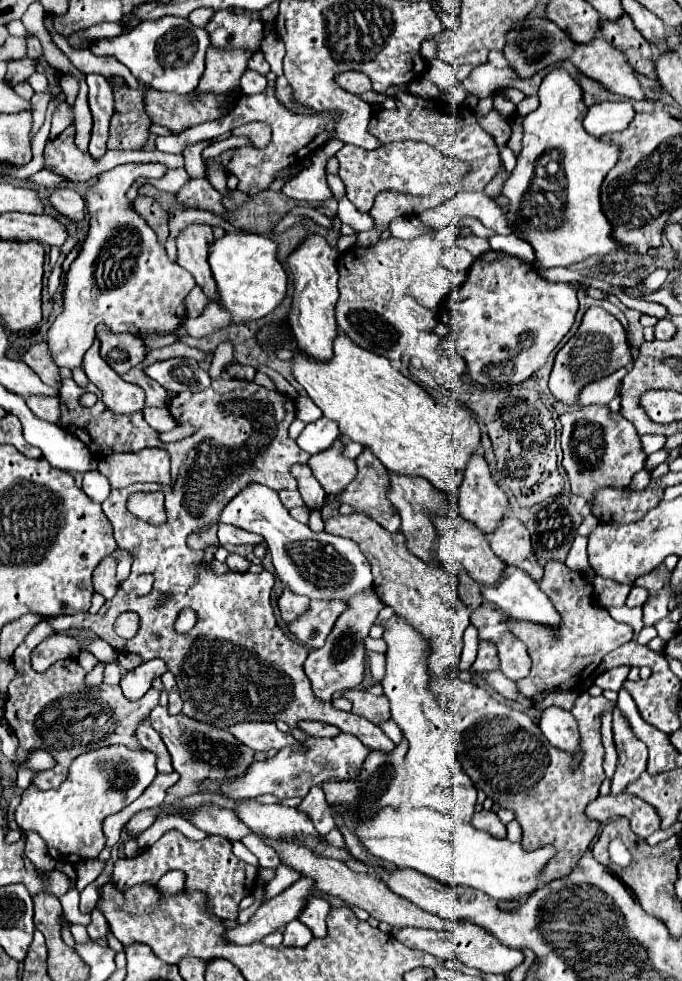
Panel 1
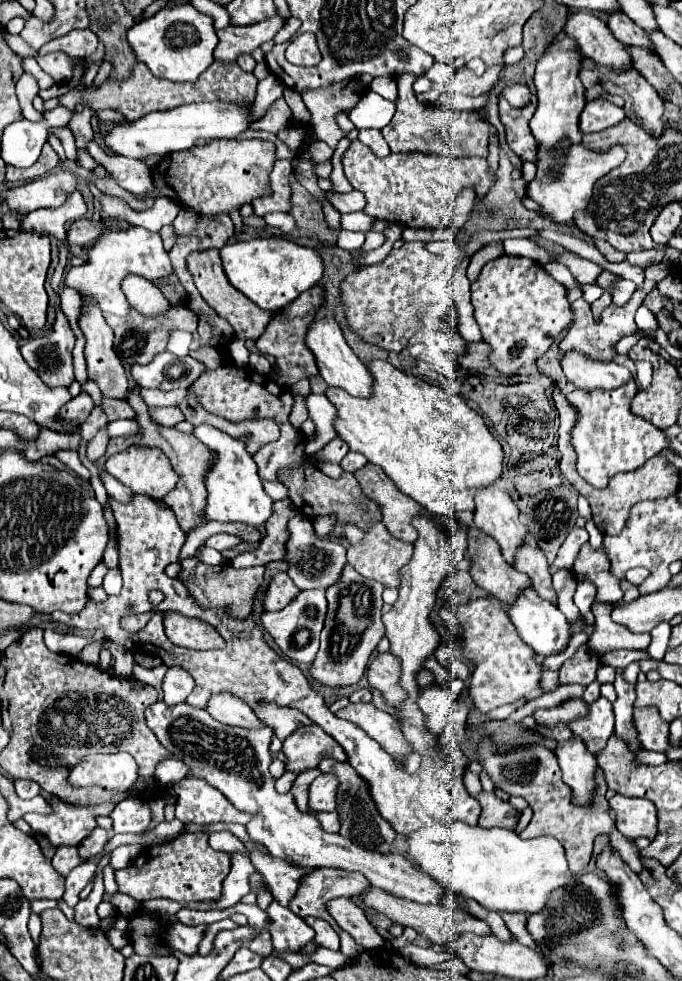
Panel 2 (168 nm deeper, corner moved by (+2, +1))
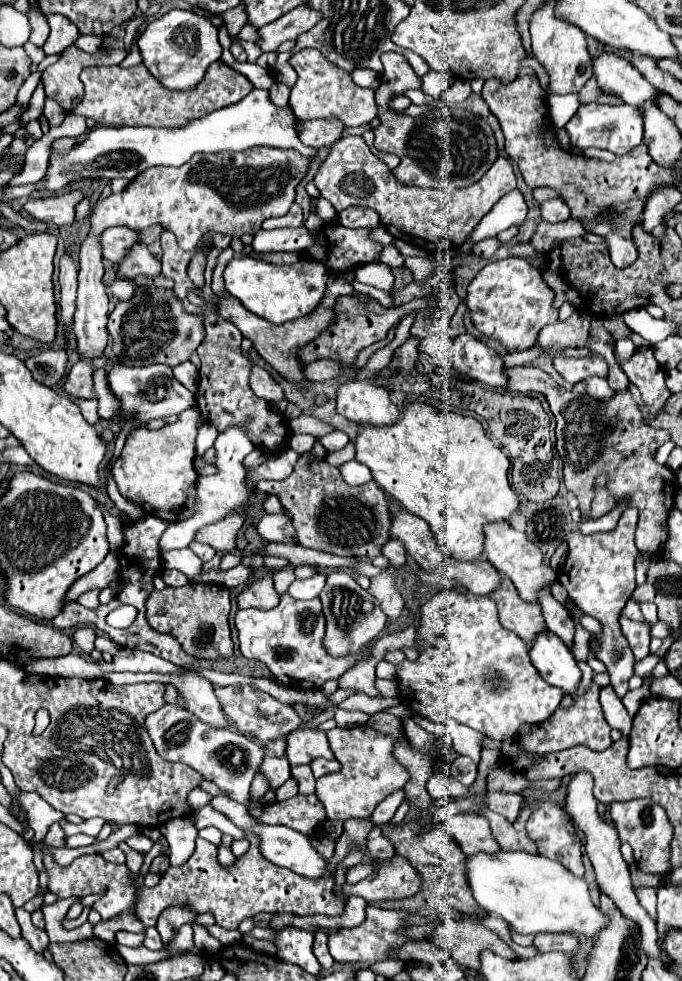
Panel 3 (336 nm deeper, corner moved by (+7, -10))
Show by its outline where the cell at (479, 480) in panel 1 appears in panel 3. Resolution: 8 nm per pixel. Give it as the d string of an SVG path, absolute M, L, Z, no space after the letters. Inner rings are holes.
M492 521L484 525L484 557L504 575L508 575L524 601L536 601L536 593L556 581L556 571L542 563L540 549L528 541L526 533L514 529L506 521Z

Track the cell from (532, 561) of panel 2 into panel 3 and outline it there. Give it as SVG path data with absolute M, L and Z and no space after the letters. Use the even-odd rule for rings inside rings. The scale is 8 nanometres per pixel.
M540 589L538 591L538 603L542 605L542 615L544 615L544 621L546 621L548 629L552 633L556 633L558 637L562 637L562 641L566 641L568 647L572 647L574 623L572 623L570 611L552 597L550 589Z

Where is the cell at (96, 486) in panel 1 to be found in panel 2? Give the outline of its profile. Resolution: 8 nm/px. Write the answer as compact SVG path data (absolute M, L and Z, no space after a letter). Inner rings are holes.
M58 451L53 454L53 456L57 456L60 461L62 461L68 468L70 468L74 473L77 473L79 476L86 478L89 480L89 471L82 464L78 453L74 451Z

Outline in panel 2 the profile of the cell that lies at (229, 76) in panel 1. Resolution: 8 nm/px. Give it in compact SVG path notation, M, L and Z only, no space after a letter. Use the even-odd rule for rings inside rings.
M275 14L273 18L263 20L259 24L229 26L229 28L217 30L219 46L215 48L215 58L219 58L219 62L233 62L243 52L251 54L263 42L273 40L273 36L281 30L283 24L285 24L285 18Z

